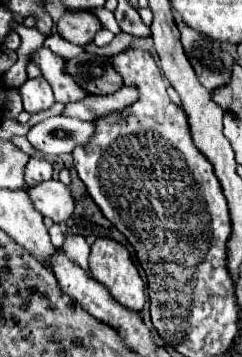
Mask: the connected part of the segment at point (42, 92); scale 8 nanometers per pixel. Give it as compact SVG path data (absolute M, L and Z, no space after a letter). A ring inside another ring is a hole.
M43 76L33 78L33 80L27 78L25 84L19 88L19 92L21 92L21 98L23 98L23 108L25 108L29 114L47 110L49 106L55 104L51 86L47 84L47 80L43 80Z

